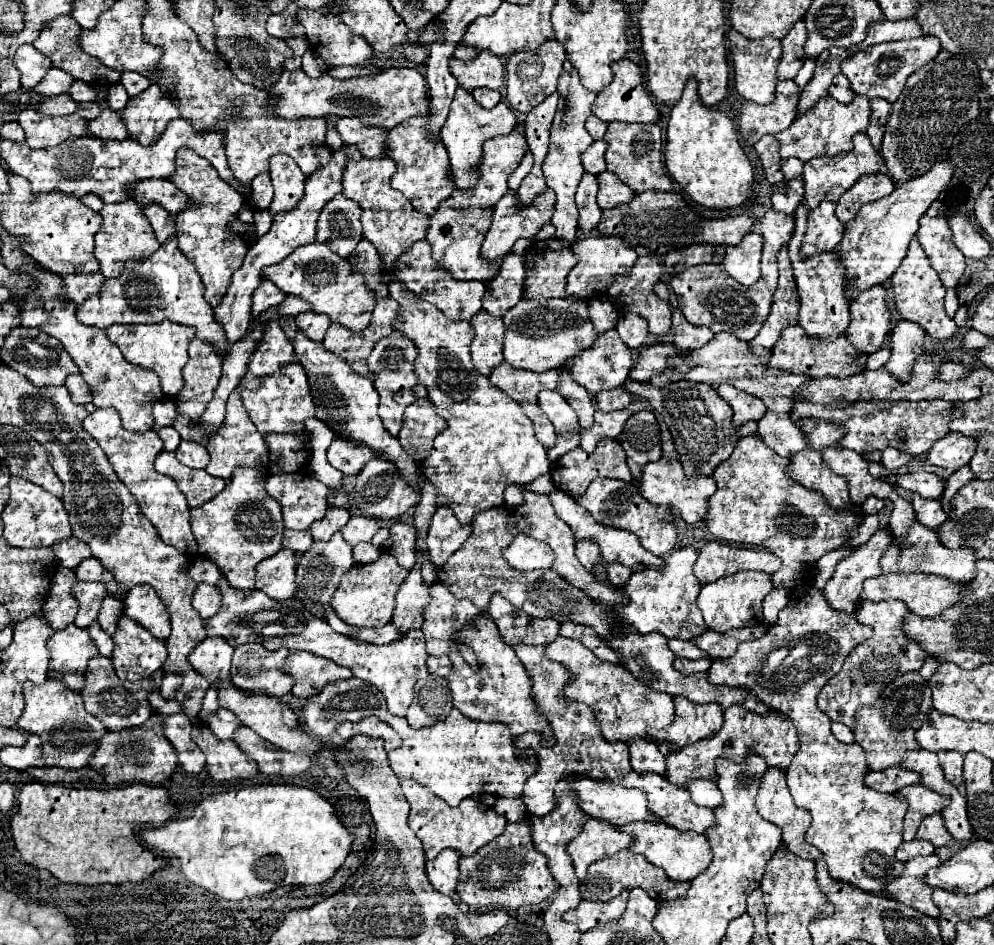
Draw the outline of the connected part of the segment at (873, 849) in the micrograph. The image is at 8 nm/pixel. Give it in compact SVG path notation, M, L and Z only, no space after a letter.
M803 585L791 591L789 603L779 611L777 623L761 639L753 643L741 643L733 657L713 661L709 669L709 681L717 685L741 685L753 691L757 699L761 699L767 707L785 713L793 721L801 747L795 753L791 765L787 767L787 785L795 805L811 813L811 825L805 833L805 841L815 845L823 853L825 863L829 867L829 875L833 879L847 881L877 897L889 897L887 883L891 883L905 867L901 861L895 859L895 849L903 841L901 831L907 801L899 793L877 793L875 789L869 789L865 785L865 775L869 773L869 769L863 747L859 743L845 745L837 741L831 733L831 719L815 703L817 693L823 689L829 677L841 671L845 657L873 633L869 625L857 621L859 603L861 601L855 603L853 613L845 613L831 609L823 591L815 585Z

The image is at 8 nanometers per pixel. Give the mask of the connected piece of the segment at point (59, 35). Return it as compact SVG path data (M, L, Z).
M61 15L61 17L55 17L53 21L49 21L49 25L43 27L43 31L39 33L39 37L35 39L33 47L39 49L45 57L49 57L53 61L53 67L59 67L59 69L65 69L67 73L71 73L75 79L79 81L85 81L97 89L109 89L111 85L119 83L121 79L121 73L115 71L115 69L109 69L105 67L101 61L97 61L97 57L91 57L87 55L83 49L81 49L81 25L71 17L71 15Z

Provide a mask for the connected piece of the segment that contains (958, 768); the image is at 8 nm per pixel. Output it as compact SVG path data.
M939 751L937 757L943 767L945 779L959 787L963 783L963 755L959 751Z

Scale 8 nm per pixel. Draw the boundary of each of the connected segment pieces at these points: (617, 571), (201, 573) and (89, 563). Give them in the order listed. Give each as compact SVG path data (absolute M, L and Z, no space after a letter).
M611 563L611 571L607 571L607 577L611 577L613 585L623 585L623 581L627 581L627 577L631 577L631 569L627 569L625 565L619 563Z
M197 557L197 559L191 563L189 575L191 575L197 583L213 583L213 585L223 579L221 569L219 569L213 561L209 561L209 559L205 559L205 557Z
M89 557L89 559L83 559L77 569L75 569L75 575L79 577L79 581L97 581L97 583L103 583L107 587L109 593L119 593L119 583L115 581L113 573L107 571L101 561L97 561L95 557Z

